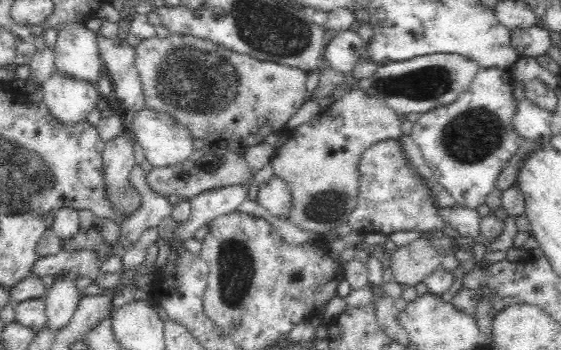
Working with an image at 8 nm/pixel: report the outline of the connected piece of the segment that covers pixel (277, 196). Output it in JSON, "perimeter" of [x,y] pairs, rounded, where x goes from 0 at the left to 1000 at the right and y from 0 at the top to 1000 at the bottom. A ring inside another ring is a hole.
{"perimeter":[[[487,506],[463,534],[458,580],[481,614],[510,629],[520,606],[520,551],[504,514]]]}

